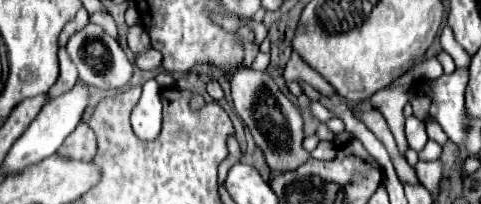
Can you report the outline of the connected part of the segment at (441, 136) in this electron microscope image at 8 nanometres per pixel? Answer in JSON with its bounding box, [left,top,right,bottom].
[425,120,449,146]

